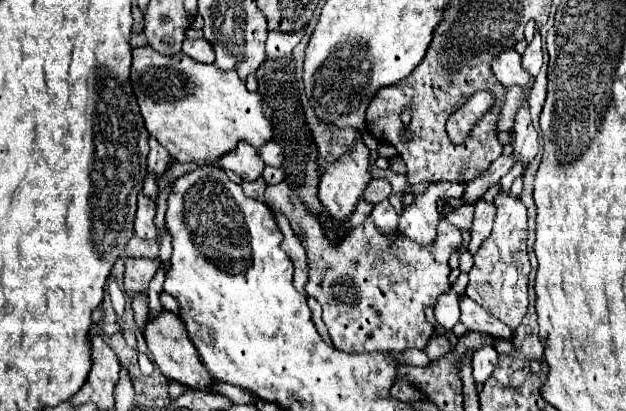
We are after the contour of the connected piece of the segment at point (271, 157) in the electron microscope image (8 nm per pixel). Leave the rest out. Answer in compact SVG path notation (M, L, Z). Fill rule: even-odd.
M268 142L268 144L264 144L260 150L260 158L266 162L266 166L282 166L282 160L284 160L284 154L282 154L282 148L280 148L280 144L276 144L276 142Z

